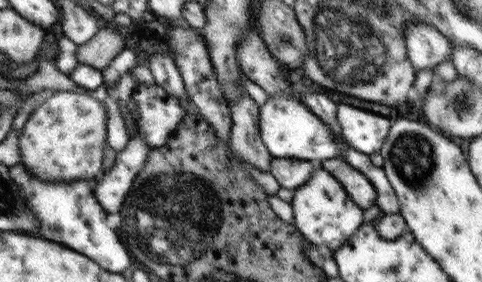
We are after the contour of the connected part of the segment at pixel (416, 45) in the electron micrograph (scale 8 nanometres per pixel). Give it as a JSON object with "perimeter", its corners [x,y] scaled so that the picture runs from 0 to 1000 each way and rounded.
{"perimeter":[[[853,78],[840,99],[849,216],[863,252],[898,248],[909,227],[936,209],[938,160],[909,103],[882,78]]]}

